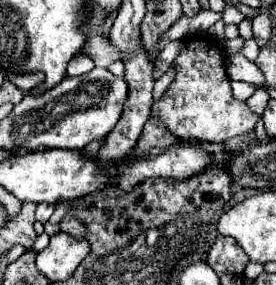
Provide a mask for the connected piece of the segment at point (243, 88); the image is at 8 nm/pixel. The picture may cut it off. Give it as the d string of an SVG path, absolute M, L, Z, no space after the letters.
M232 81L232 93L238 101L246 101L248 95L252 95L256 91L256 87L248 85L248 83L240 83L240 81Z

